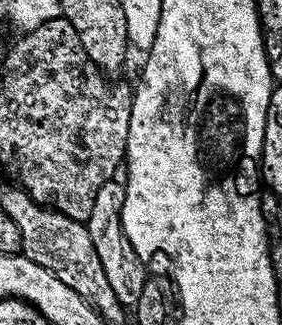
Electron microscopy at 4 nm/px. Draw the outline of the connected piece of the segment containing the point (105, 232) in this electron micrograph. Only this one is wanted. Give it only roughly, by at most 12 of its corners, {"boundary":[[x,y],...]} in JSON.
{"boundary":[[126,188],[97,191],[86,227],[105,279],[133,307],[148,266],[123,234]]}

